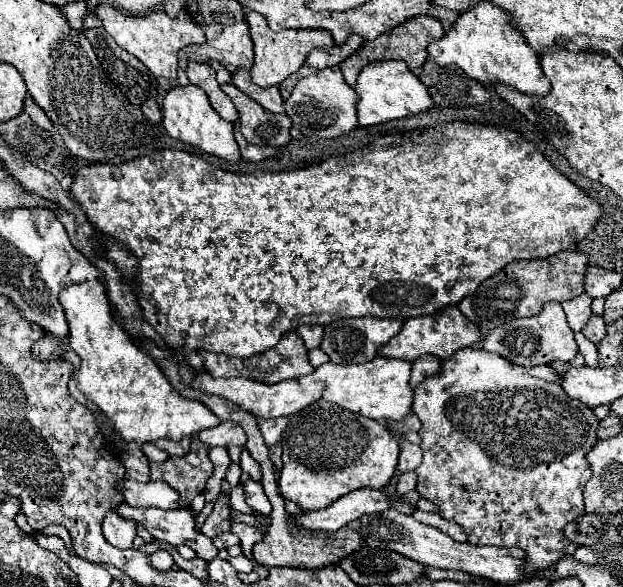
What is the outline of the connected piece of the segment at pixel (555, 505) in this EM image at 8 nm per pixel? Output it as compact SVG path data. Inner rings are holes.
M465 347L465 349L459 349L457 353L453 353L451 359L443 361L437 375L427 377L421 385L417 385L413 389L413 411L421 421L419 437L421 437L421 449L423 449L423 463L415 469L417 489L419 489L421 497L433 501L439 507L439 515L443 519L455 521L457 525L461 525L465 529L469 543L495 545L495 547L521 547L527 553L527 571L547 569L551 563L559 561L561 557L575 553L575 543L571 543L563 535L563 529L575 517L585 513L583 487L591 477L591 469L589 469L589 463L585 461L585 455L597 443L595 431L597 431L599 419L595 417L593 409L567 397L567 393L561 389L561 375L553 367L549 367L549 365L519 367L519 365L513 365L507 359L499 357L497 353L489 353L485 349Z

